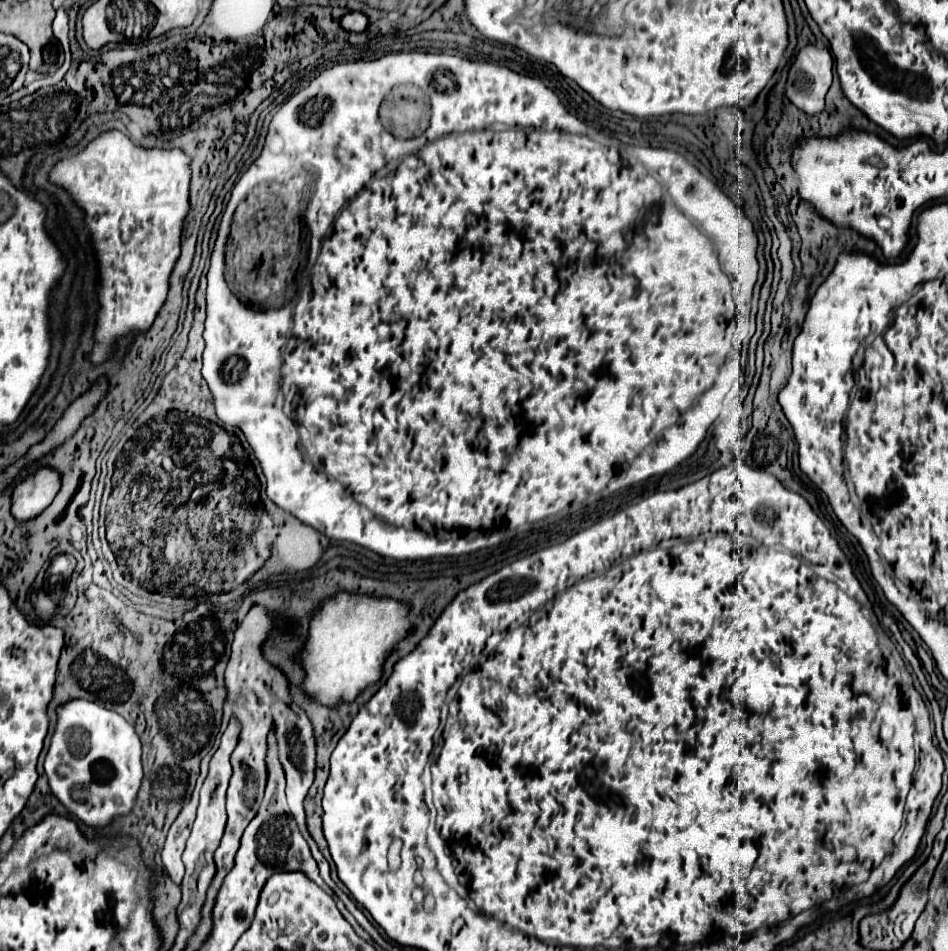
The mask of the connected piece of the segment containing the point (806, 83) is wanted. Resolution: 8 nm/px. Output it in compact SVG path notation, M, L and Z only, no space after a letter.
M806 45L790 67L786 97L804 113L824 111L824 99L832 85L832 57L828 49Z

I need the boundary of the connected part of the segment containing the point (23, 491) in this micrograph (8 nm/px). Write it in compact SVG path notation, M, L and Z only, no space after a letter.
M40 467L36 475L18 481L12 489L12 515L20 521L28 521L52 503L60 489L60 477L48 467Z

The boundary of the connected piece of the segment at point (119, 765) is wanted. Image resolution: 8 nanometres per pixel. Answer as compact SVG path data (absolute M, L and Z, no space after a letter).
M68 701L58 707L58 725L44 761L50 789L86 827L98 831L116 817L132 813L142 785L142 747L134 727L114 711L92 701Z

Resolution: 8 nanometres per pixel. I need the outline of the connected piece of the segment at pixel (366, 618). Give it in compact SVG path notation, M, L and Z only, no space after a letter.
M338 593L334 599L330 599L320 613L310 623L310 637L300 653L300 659L306 667L306 679L304 679L304 689L314 695L320 703L324 705L334 705L336 701L354 701L356 695L366 689L368 685L376 683L380 679L382 663L386 653L410 631L408 623L408 609L404 603L398 601L388 601L388 599L374 599L374 597L364 597L364 595L348 595L348 593Z

